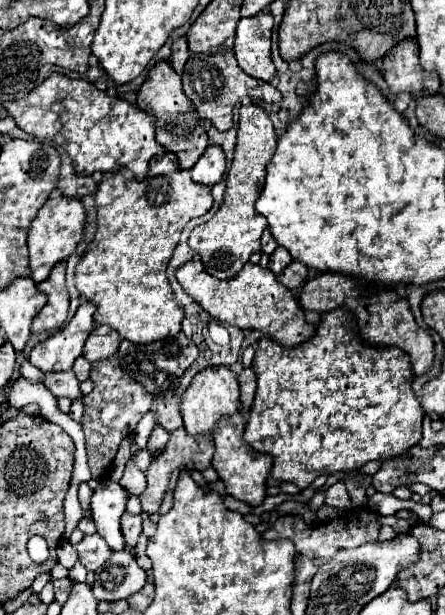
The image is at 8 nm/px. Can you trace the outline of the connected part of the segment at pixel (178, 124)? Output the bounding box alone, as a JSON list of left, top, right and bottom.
[137,62,207,170]

